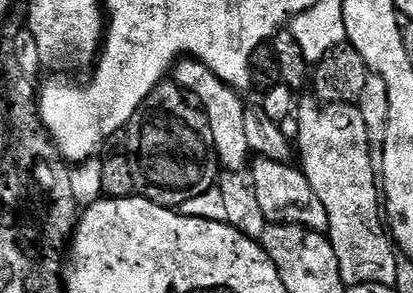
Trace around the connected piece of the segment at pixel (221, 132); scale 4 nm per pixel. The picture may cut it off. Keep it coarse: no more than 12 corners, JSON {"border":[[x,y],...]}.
{"border":[[175,64],[172,79],[203,99],[218,162],[243,169],[247,106],[210,66]]}

